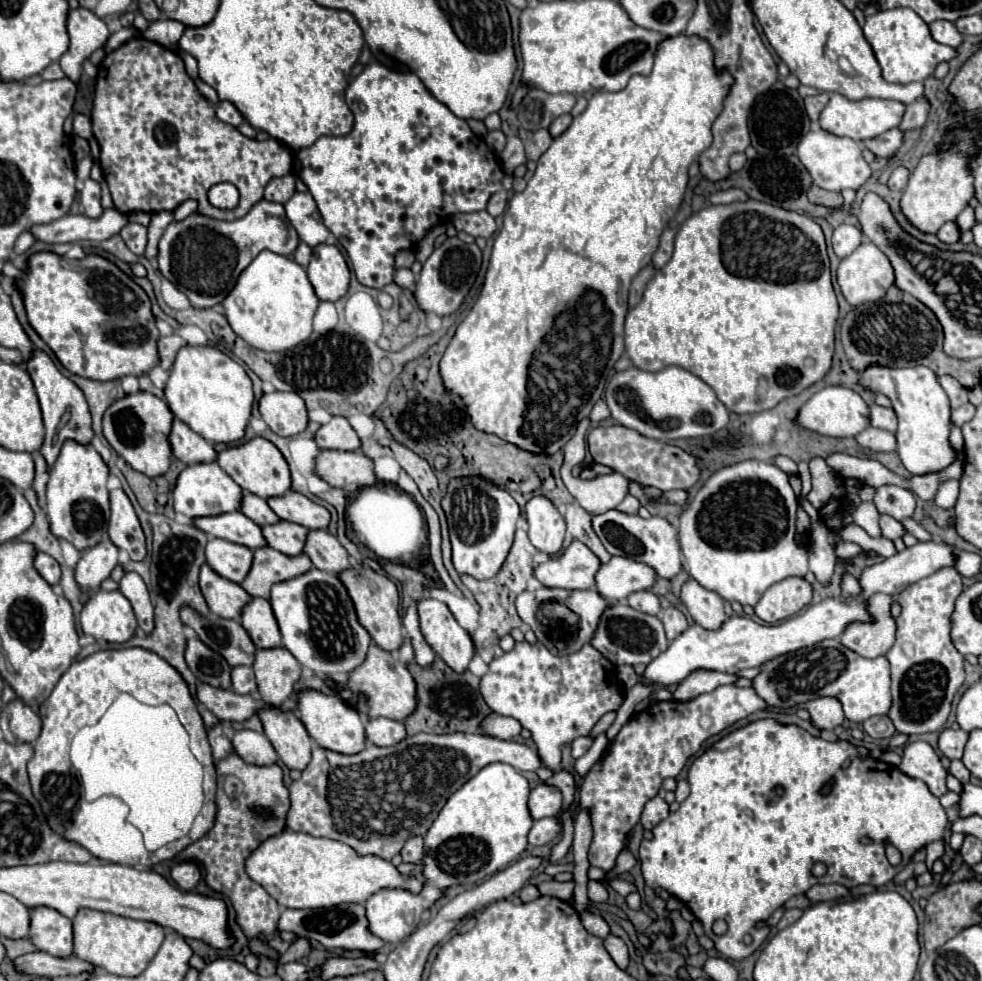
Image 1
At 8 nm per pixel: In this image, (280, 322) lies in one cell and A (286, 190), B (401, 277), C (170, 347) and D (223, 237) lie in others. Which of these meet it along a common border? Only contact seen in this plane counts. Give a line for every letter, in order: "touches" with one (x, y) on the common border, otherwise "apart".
A: apart
B: apart
C: apart
D: touches (250, 263)

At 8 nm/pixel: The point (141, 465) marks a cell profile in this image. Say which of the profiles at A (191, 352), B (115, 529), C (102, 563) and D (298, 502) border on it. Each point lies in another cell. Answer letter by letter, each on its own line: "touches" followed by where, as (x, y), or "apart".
A: touches (169, 407)
B: apart
C: apart
D: apart

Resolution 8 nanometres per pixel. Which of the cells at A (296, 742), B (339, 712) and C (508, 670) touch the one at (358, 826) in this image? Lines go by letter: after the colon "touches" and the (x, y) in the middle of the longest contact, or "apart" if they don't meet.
A: touches (310, 759)
B: touches (338, 751)
C: touches (537, 752)

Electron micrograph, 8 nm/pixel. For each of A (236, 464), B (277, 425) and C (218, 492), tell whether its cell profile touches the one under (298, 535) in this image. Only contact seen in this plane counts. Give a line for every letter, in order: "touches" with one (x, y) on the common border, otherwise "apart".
A: apart
B: apart
C: apart

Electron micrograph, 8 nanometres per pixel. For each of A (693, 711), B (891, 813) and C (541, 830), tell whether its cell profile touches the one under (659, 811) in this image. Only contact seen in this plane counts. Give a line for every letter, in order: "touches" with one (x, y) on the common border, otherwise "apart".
A: touches (644, 805)
B: touches (659, 822)
C: apart

